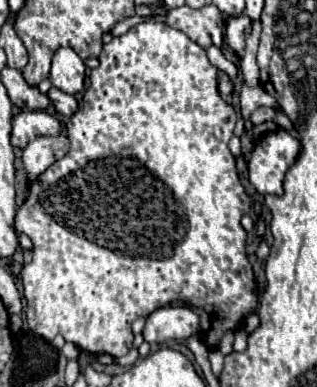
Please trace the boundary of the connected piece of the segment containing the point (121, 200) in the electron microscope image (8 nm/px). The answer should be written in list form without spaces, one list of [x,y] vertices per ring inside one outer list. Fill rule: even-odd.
[[[140,23],[132,27],[128,33],[114,37],[110,43],[102,47],[100,65],[90,71],[90,87],[82,95],[82,103],[78,111],[66,123],[66,135],[70,137],[70,151],[66,157],[50,165],[38,181],[28,183],[26,199],[16,211],[16,225],[18,233],[24,233],[32,239],[32,263],[24,265],[22,269],[22,285],[26,297],[26,323],[28,327],[52,341],[56,333],[60,333],[68,343],[74,343],[78,349],[88,351],[92,355],[108,353],[112,357],[126,355],[132,345],[132,321],[160,307],[168,307],[172,301],[182,301],[200,317],[198,335],[202,337],[204,345],[214,351],[220,347],[220,341],[226,331],[238,331],[244,327],[244,321],[250,313],[256,311],[258,297],[254,293],[256,281],[252,273],[252,265],[246,257],[246,231],[240,225],[244,213],[250,211],[250,199],[238,179],[236,159],[228,149],[228,141],[234,133],[234,123],[238,119],[234,105],[226,103],[218,93],[216,73],[218,69],[208,61],[206,51],[190,41],[186,33],[178,29],[170,29],[164,23]]]

